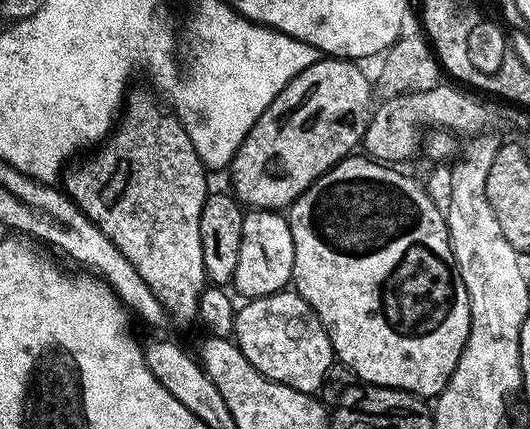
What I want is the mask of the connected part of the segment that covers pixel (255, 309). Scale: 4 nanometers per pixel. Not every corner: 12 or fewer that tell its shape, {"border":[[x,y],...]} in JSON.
{"border":[[294,289],[250,298],[233,339],[266,378],[316,394],[335,363]]}

